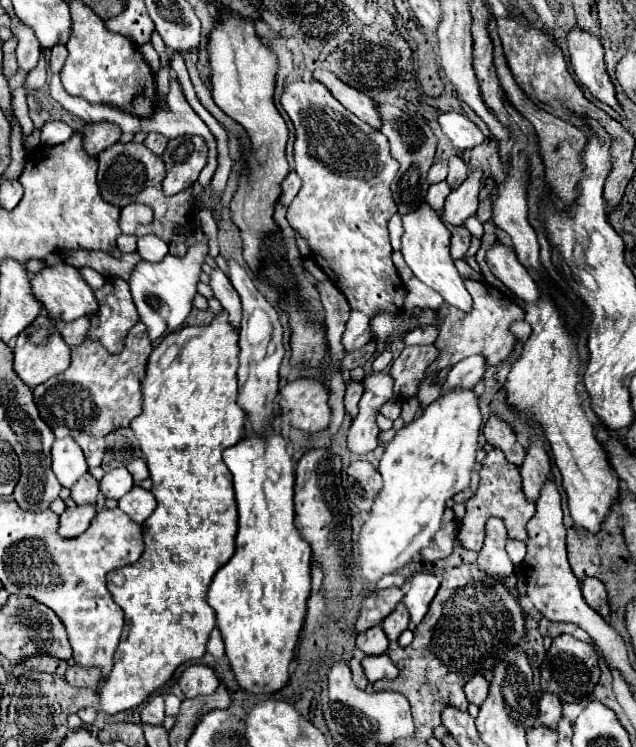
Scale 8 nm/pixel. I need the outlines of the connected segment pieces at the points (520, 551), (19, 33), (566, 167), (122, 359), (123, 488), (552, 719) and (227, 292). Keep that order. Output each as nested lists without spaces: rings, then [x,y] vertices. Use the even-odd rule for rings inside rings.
[[[507,538],[507,546],[505,546],[505,550],[507,550],[507,554],[509,554],[509,558],[511,558],[511,562],[515,564],[515,566],[519,566],[521,562],[523,562],[523,558],[525,558],[525,542],[513,542],[513,538]]]
[[[17,22],[13,24],[13,34],[17,38],[17,60],[19,60],[19,68],[25,70],[25,72],[31,72],[41,56],[41,44],[39,40],[35,38],[35,32],[23,24],[23,22]]]
[[[493,16],[489,18],[489,34],[491,34],[493,46],[495,46],[495,68],[497,68],[497,76],[499,76],[503,94],[509,100],[509,104],[535,126],[535,132],[539,136],[539,152],[541,152],[541,158],[545,162],[545,178],[547,178],[549,186],[553,188],[555,196],[559,200],[563,200],[567,206],[571,206],[571,202],[575,202],[575,190],[579,190],[579,174],[583,174],[583,162],[579,162],[579,154],[583,154],[583,146],[587,144],[587,138],[585,138],[585,134],[579,128],[559,120],[553,114],[547,114],[543,108],[539,108],[535,102],[531,102],[523,94],[523,90],[513,80],[513,74],[511,74],[507,62],[505,62],[505,56],[503,56],[503,50],[501,50],[501,40],[497,36],[495,18]]]
[[[143,322],[131,328],[121,354],[109,354],[97,340],[85,340],[81,346],[73,348],[71,366],[33,390],[39,414],[53,430],[55,438],[77,438],[79,434],[103,438],[115,428],[129,426],[141,412],[141,380],[145,378],[151,350],[153,346]]]
[[[113,468],[109,470],[103,480],[101,480],[101,492],[107,498],[115,498],[119,500],[121,496],[125,496],[129,490],[133,488],[133,478],[125,468]]]
[[[543,692],[539,698],[539,724],[543,726],[551,726],[555,728],[557,722],[561,718],[561,702],[559,698],[555,698],[555,694],[547,694]]]
[[[213,270],[211,274],[211,288],[215,292],[215,298],[221,302],[221,306],[225,308],[225,312],[229,314],[229,322],[235,330],[239,330],[241,326],[241,316],[243,316],[243,310],[241,310],[241,302],[239,302],[239,294],[237,290],[231,286],[229,278],[221,272],[221,270]]]

